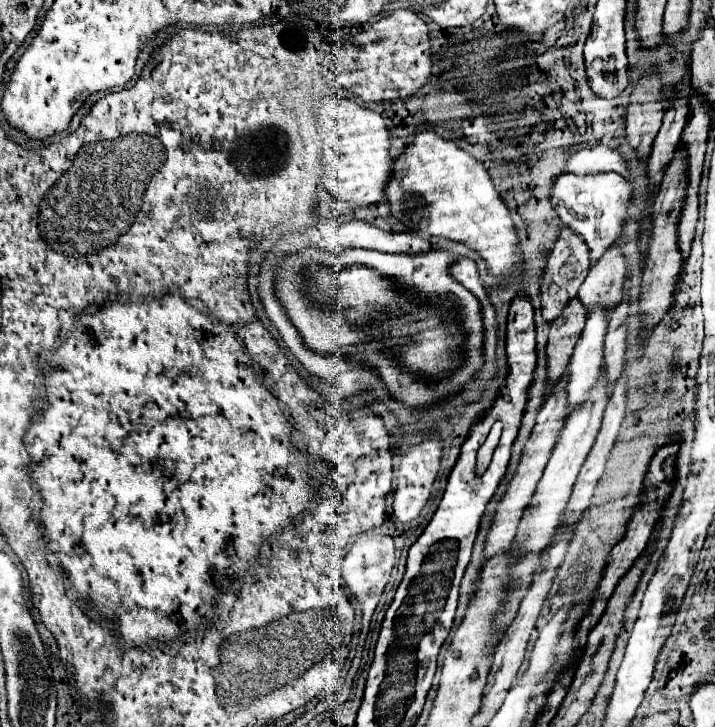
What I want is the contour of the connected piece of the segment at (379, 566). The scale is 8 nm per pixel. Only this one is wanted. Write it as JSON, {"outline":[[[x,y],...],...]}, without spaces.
{"outline":[[[361,534],[355,544],[349,548],[349,554],[343,558],[343,578],[347,582],[347,588],[351,590],[351,594],[355,596],[355,602],[359,604],[362,612],[362,628],[358,636],[358,646],[355,657],[352,660],[352,665],[347,673],[345,679],[345,691],[338,696],[338,703],[345,703],[352,688],[354,677],[360,667],[362,653],[364,650],[365,641],[370,630],[370,622],[372,620],[373,613],[377,602],[380,601],[381,595],[383,594],[385,584],[389,582],[391,578],[391,570],[395,566],[395,544],[391,536],[379,536],[379,534]]]}

